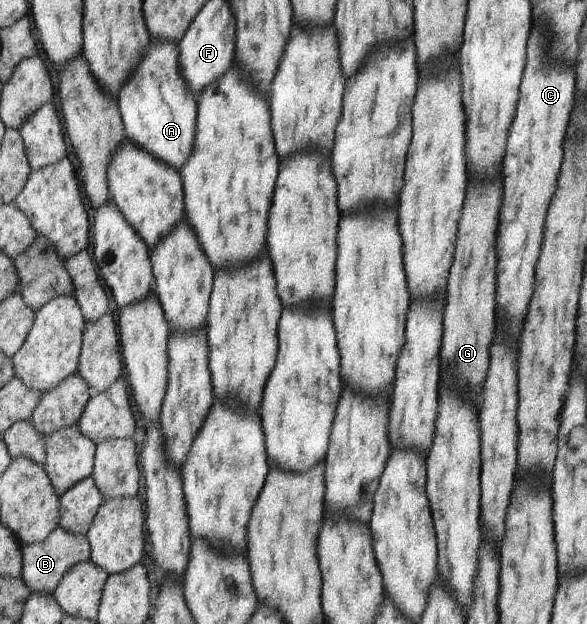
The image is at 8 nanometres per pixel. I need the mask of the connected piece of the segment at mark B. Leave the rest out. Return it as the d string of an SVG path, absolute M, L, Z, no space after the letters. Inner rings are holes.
M59 527L43 543L25 546L23 559L24 570L21 576L32 593L54 594L71 568L77 564L91 561L92 549L88 536L74 534Z

